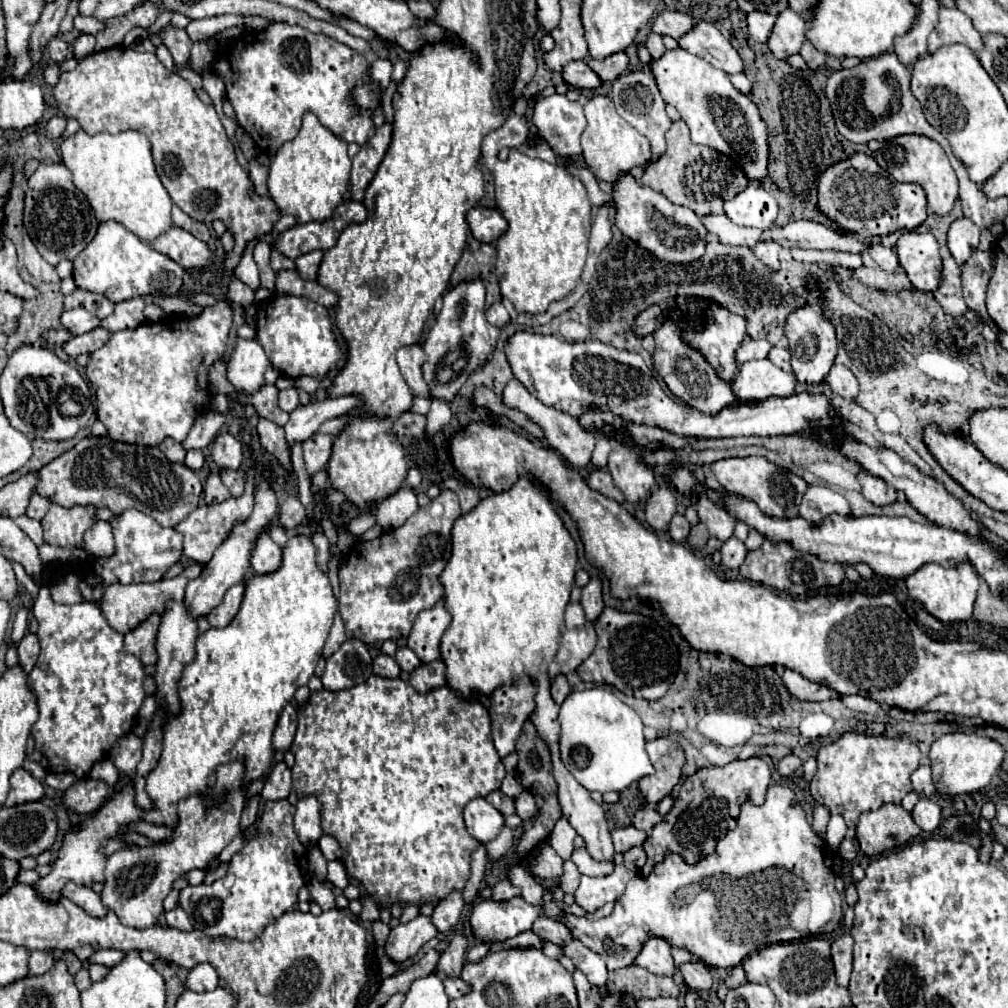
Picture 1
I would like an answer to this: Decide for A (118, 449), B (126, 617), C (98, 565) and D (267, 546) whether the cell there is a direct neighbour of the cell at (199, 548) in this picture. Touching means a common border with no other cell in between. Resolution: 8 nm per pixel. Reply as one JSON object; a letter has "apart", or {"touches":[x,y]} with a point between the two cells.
{"A":{"touches":[188,514]},"B":{"touches":[197,562]},"C":{"touches":[182,540]},"D":"apart"}

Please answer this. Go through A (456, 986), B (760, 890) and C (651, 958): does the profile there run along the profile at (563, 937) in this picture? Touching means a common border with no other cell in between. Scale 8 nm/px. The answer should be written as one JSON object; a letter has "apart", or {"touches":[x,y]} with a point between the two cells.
{"A":"apart","B":{"touches":[555,920]},"C":"apart"}

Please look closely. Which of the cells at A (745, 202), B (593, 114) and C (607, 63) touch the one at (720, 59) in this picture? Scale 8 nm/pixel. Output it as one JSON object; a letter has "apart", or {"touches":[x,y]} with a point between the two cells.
{"A":"apart","B":"apart","C":"apart"}

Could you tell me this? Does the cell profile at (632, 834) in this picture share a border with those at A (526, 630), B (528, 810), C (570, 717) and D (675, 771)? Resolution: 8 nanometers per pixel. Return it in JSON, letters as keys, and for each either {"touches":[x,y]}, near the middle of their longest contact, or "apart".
{"A":{"touches":[612,841]},"B":"apart","C":"apart","D":"apart"}

